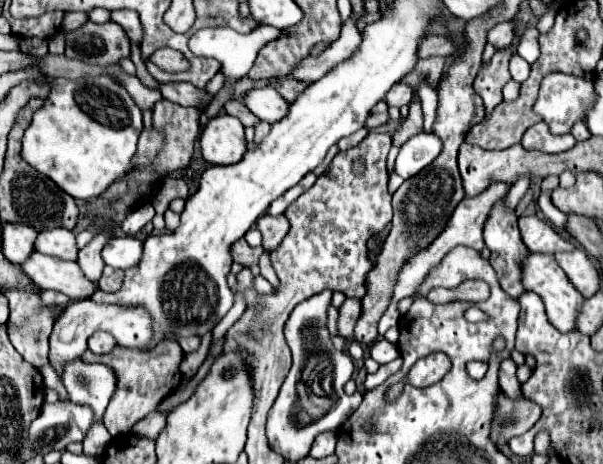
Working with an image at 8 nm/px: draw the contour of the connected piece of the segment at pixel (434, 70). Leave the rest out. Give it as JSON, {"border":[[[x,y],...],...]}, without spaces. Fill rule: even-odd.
{"border":[[[432,56],[428,60],[420,60],[420,62],[416,62],[416,70],[412,70],[412,74],[408,78],[400,80],[414,90],[412,100],[420,100],[416,94],[416,82],[420,82],[420,78],[424,78],[424,82],[428,82],[428,86],[432,86],[432,88],[438,86],[442,72],[444,72],[444,62],[446,62],[446,58],[442,58],[442,56]]]}

